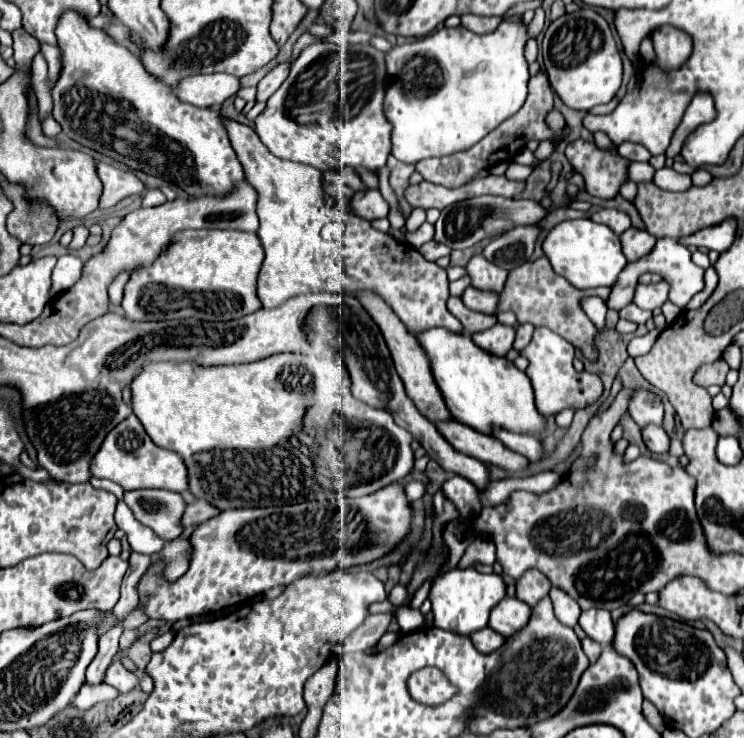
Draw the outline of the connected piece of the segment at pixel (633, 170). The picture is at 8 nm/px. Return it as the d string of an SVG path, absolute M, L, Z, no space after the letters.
M632 162L628 172L630 172L630 180L636 184L652 182L652 178L654 178L654 168L648 162Z

